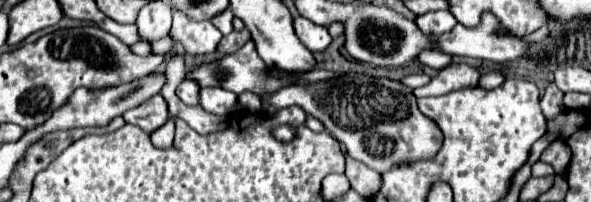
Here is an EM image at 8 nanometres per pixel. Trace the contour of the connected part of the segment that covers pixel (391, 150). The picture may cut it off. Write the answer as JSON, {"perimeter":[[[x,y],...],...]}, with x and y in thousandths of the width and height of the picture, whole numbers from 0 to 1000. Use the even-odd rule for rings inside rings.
{"perimeter":[[[579,366],[521,426],[487,426],[467,455],[457,505],[467,535],[508,525],[538,584],[562,683],[582,713],[585,762],[629,842],[653,851],[680,802],[728,792],[748,723],[748,653],[707,525],[704,475],[673,396],[633,386],[623,366]]]}

